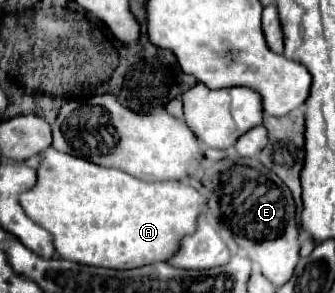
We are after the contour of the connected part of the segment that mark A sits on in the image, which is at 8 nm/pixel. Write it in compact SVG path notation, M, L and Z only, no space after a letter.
M49 147L43 151L39 161L37 183L29 189L29 193L21 193L17 201L29 219L53 235L53 247L63 259L107 269L135 269L149 263L167 261L177 249L179 239L195 231L205 197L189 184L188 179L141 181L119 169L99 167L87 159L79 159Z

